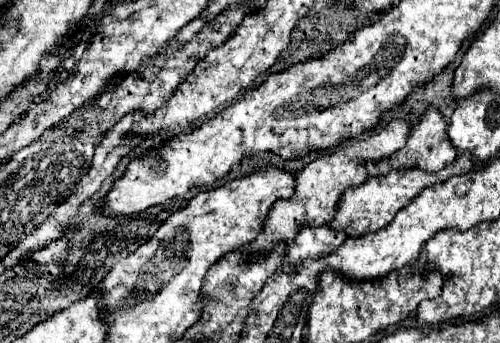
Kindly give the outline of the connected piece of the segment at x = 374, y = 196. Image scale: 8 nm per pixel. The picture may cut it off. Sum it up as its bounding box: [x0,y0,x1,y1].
[327,154,475,236]

